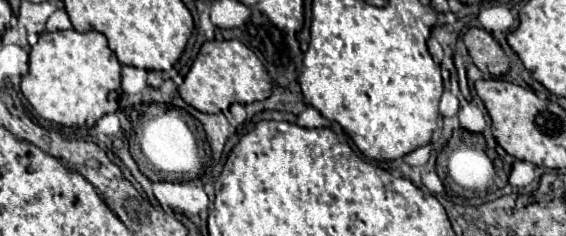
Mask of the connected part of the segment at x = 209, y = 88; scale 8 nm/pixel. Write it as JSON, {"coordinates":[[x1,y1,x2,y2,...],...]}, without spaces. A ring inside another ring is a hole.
{"coordinates":[[210,40,204,42,196,62,186,74,182,86,178,88,182,100,206,114,226,112,230,104,252,104,256,100,266,100,272,92,272,80,266,68,260,64,258,56,238,40]]}

